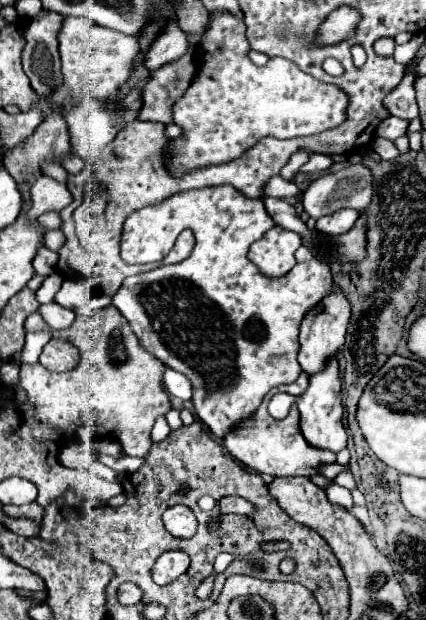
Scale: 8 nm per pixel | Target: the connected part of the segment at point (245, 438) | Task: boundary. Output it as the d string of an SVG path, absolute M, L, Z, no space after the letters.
M270 396L264 398L258 412L242 426L238 426L234 432L230 432L224 438L226 450L244 466L252 468L258 474L268 476L306 476L312 478L318 472L320 464L332 464L336 462L336 454L328 454L324 450L312 450L308 442L304 442L304 436L300 434L298 426L298 408L292 406L290 414L284 420L276 420L268 414L266 404L270 402Z

